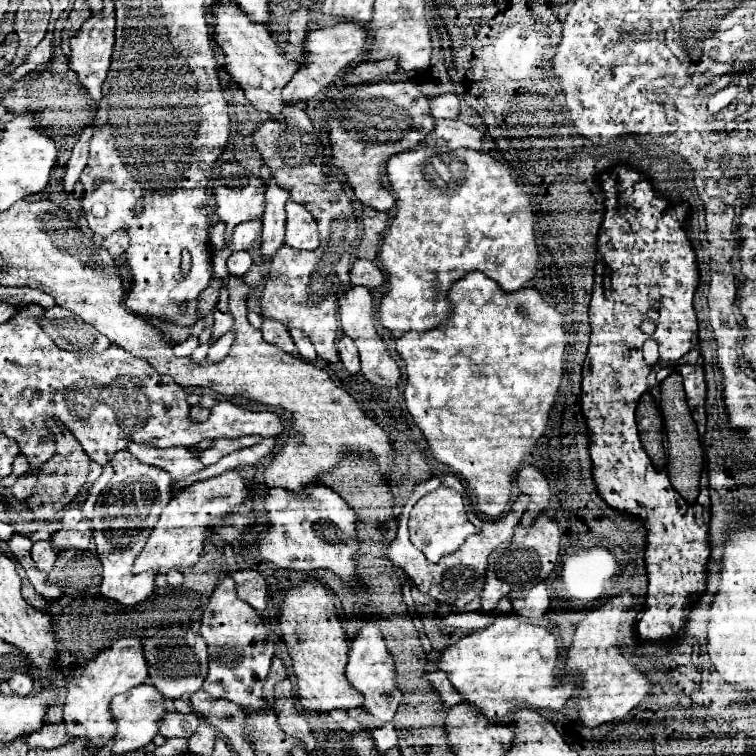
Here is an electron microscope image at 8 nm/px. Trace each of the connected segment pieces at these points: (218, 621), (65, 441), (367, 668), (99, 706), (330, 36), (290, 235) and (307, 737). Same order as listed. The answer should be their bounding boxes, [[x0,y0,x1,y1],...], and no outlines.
[[200,575,274,709],[26,419,91,519],[346,617,402,727],[64,637,148,749],[284,23,366,101],[286,199,320,249],[278,711,314,751]]

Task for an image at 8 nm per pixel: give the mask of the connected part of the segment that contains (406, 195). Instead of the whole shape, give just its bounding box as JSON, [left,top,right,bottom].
[378,147,540,331]

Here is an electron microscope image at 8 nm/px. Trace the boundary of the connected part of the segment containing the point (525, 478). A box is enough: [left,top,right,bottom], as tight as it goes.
[516,467,552,503]

